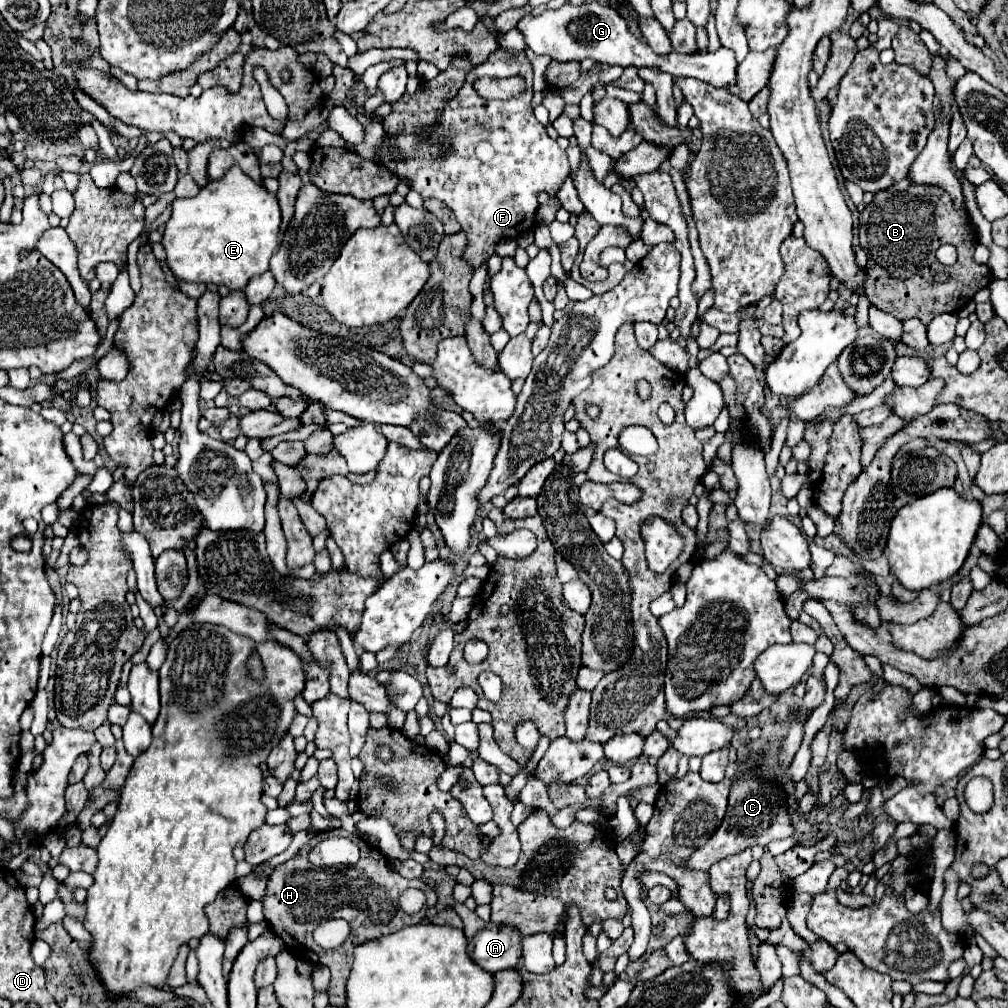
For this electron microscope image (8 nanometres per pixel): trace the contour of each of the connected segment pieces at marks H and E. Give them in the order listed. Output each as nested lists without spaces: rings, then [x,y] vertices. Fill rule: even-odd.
[[[319,832],[309,842],[309,845],[295,858],[287,860],[285,864],[279,864],[267,882],[267,892],[263,898],[263,914],[269,924],[273,924],[275,934],[283,938],[287,944],[287,950],[297,958],[311,964],[323,964],[331,970],[331,984],[327,990],[329,1004],[345,1006],[345,982],[353,964],[353,946],[379,938],[385,934],[391,934],[393,930],[401,930],[405,926],[421,924],[425,918],[427,908],[437,904],[435,890],[425,880],[405,880],[399,872],[393,872],[389,868],[389,860],[373,846],[365,844],[357,838],[357,844],[361,848],[361,860],[355,866],[333,866],[333,868],[315,868],[308,860],[308,852],[315,844],[326,839],[328,832]],[[405,888],[421,888],[427,894],[427,904],[419,914],[405,914],[399,908],[399,892]],[[331,918],[343,918],[351,926],[349,938],[335,950],[325,950],[313,940],[313,930]]]
[[[237,166],[229,168],[223,178],[211,180],[205,188],[199,190],[193,198],[173,200],[173,212],[163,232],[163,248],[167,254],[167,266],[181,282],[203,282],[227,286],[229,290],[243,292],[247,282],[253,276],[259,276],[269,270],[269,260],[279,246],[279,224],[281,210],[277,198],[265,188],[255,186],[255,182],[243,174]]]

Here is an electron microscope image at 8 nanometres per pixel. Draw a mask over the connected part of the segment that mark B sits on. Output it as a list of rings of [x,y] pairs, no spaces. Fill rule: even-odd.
[[[903,180],[877,192],[873,202],[861,212],[859,240],[867,252],[867,288],[879,302],[887,304],[879,306],[879,310],[893,314],[897,320],[919,318],[927,326],[937,314],[959,312],[973,300],[977,290],[993,280],[989,266],[973,260],[977,232],[969,214],[955,210],[949,194],[939,186],[917,186]],[[943,244],[957,248],[959,258],[951,268],[943,268],[935,258],[935,250]],[[937,274],[949,274],[949,280],[935,282]]]

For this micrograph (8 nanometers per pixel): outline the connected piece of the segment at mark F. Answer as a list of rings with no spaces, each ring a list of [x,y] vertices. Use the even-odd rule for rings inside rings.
[[[497,50],[467,76],[459,94],[445,106],[439,128],[385,136],[381,150],[377,150],[377,158],[387,170],[407,178],[423,198],[437,198],[453,210],[469,238],[465,258],[473,268],[479,268],[483,260],[493,254],[493,246],[499,240],[517,238],[521,232],[531,230],[539,208],[537,196],[541,192],[555,194],[569,176],[567,154],[547,136],[545,126],[533,116],[531,86],[533,70],[525,54],[521,52],[517,60],[509,62],[505,60],[505,54]],[[483,76],[519,76],[527,86],[521,96],[509,100],[485,100],[473,88],[473,82]]]

